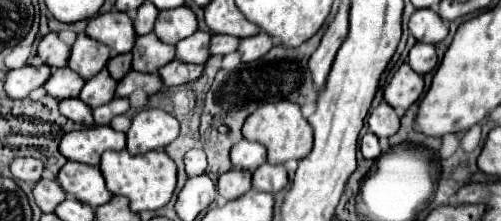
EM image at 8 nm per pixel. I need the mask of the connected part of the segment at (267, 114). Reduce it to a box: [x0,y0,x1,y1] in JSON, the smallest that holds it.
[243,102,313,164]

